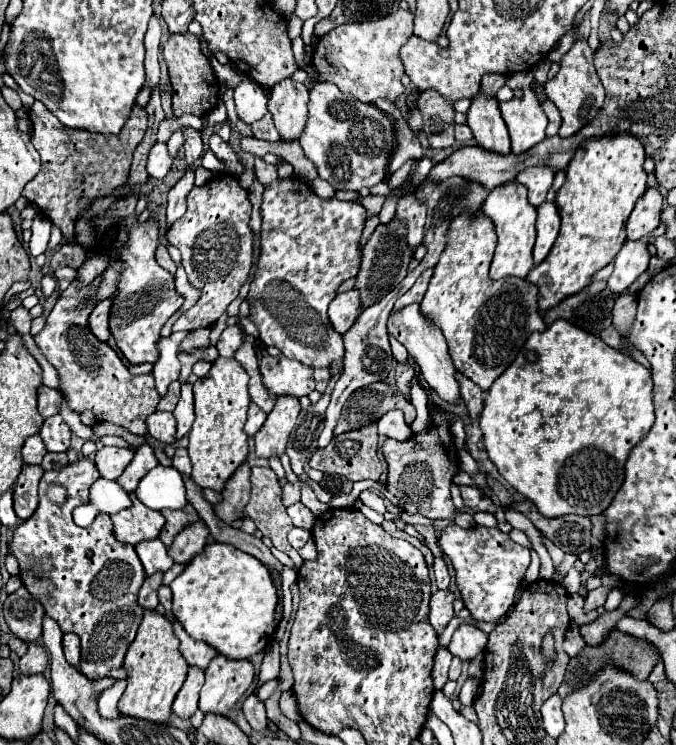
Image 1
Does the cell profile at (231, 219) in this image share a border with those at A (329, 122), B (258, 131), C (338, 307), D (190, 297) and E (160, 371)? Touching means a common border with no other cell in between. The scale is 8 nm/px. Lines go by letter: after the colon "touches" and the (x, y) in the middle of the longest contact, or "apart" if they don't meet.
A: apart
B: apart
C: apart
D: touches (191, 286)
E: touches (182, 330)

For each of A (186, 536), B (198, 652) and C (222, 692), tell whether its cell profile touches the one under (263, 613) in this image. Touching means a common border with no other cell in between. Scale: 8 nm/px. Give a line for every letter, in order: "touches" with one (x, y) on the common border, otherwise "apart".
A: touches (197, 553)
B: touches (194, 638)
C: touches (233, 658)

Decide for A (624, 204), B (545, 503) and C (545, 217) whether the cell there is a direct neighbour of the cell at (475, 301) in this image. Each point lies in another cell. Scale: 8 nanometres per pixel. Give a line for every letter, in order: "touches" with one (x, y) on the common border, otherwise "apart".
A: touches (537, 293)
B: touches (515, 357)
C: apart

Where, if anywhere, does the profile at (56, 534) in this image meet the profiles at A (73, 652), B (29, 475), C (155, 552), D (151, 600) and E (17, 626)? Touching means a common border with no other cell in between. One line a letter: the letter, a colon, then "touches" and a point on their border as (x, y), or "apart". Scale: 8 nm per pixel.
A: touches (80, 643)
B: touches (38, 496)
C: touches (140, 562)
D: touches (136, 596)
E: touches (35, 598)

